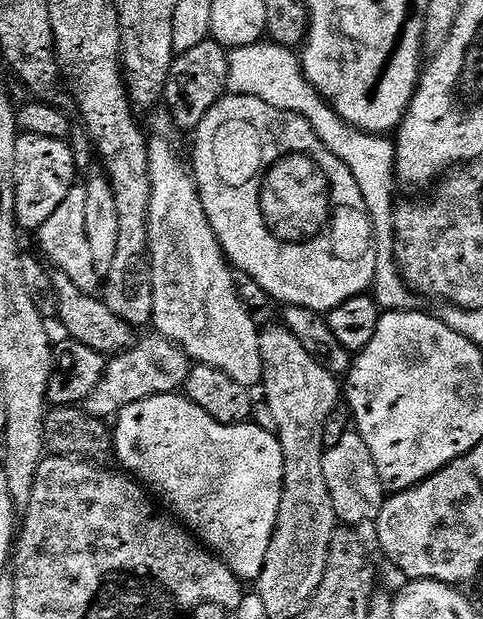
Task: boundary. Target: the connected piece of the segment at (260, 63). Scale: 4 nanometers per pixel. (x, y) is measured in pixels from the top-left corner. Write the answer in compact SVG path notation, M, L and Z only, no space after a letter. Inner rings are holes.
M261 42L233 48L228 54L228 86L227 91L234 96L253 96L270 106L283 112L293 112L308 121L308 125L318 134L318 138L334 153L342 163L348 167L350 174L354 174L354 182L358 182L358 190L362 190L362 202L366 202L368 216L372 220L373 244L376 246L375 278L373 280L372 296L383 311L407 311L413 307L413 293L409 291L397 270L395 259L396 231L394 230L393 214L396 200L392 198L392 191L398 188L396 179L396 146L387 135L361 132L358 128L346 123L328 101L321 96L304 73L301 57L293 49L283 48L280 44Z

